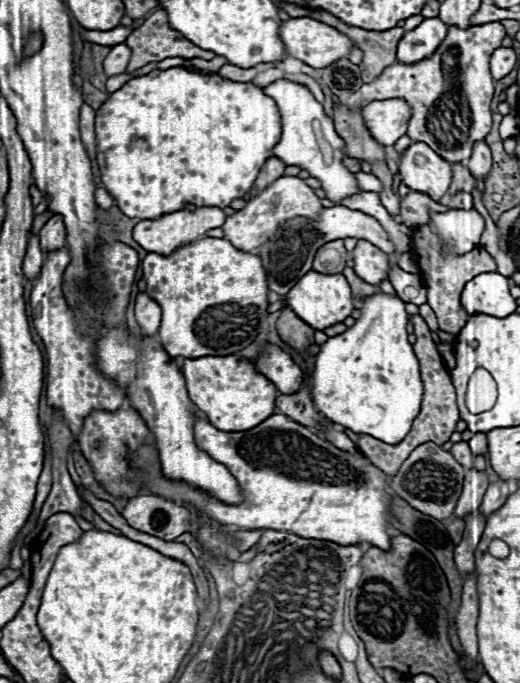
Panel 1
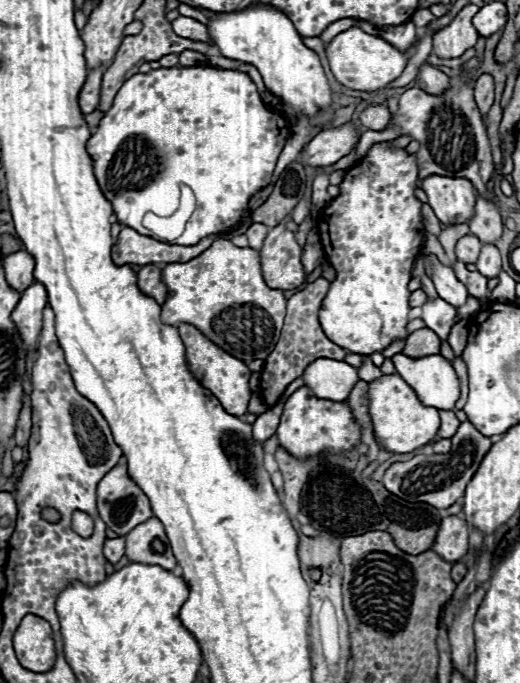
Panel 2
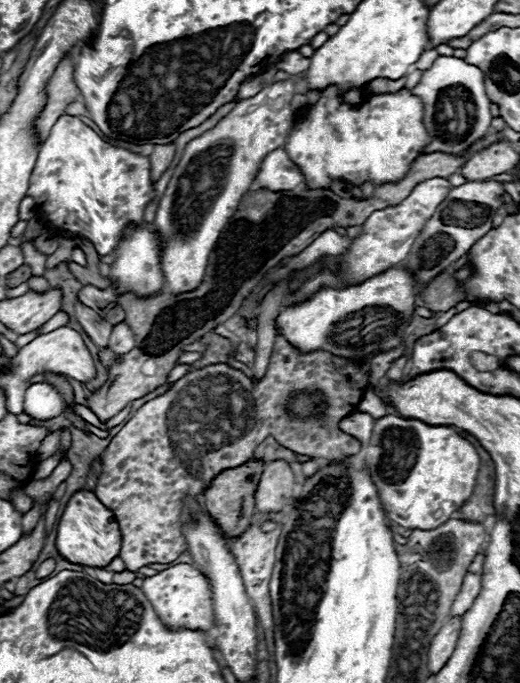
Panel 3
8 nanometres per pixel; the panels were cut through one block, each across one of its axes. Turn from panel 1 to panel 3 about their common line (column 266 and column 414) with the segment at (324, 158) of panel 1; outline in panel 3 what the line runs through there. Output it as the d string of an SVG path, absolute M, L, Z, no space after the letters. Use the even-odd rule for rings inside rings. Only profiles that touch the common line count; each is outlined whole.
M438 56L434 60L434 64L422 72L422 78L420 82L410 90L414 96L418 96L424 104L424 126L426 130L430 132L432 136L432 142L424 148L426 154L430 152L446 152L446 154L464 154L476 140L484 138L488 126L490 126L490 120L492 120L492 114L490 114L490 100L488 100L488 94L484 90L484 72L478 68L478 66L472 66L468 62L464 62L462 58L454 58L454 56ZM446 90L452 90L452 96L454 98L460 98L464 102L464 108L468 112L468 120L470 120L470 132L464 140L460 142L446 142L438 136L438 126L436 126L436 112L438 112L438 102L442 100L442 94Z

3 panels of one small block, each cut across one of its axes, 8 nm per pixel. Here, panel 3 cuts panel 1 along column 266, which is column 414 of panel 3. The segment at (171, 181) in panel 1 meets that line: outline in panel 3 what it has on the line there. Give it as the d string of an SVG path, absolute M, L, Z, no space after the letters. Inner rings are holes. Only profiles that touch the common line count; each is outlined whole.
M330 88L330 92L322 92L320 100L314 108L308 110L306 118L300 118L284 146L290 160L294 160L304 176L310 188L330 188L332 180L362 184L366 180L372 180L374 184L384 184L390 180L400 180L406 174L406 168L424 154L422 148L430 144L430 136L426 136L426 128L422 124L422 102L418 96L412 96L410 90L400 90L396 94L380 94L370 96L360 106L350 106L336 96L336 88Z

